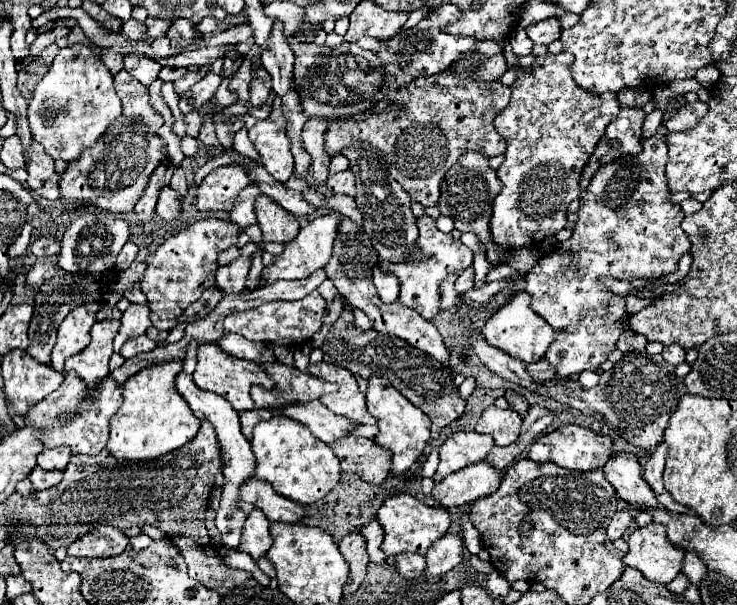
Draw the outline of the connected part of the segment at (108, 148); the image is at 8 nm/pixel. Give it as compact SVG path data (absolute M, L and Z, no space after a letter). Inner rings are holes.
M121 71L115 75L115 89L123 103L123 117L117 119L117 123L113 123L113 127L109 127L109 131L105 131L105 135L99 139L99 143L95 147L91 147L83 155L81 161L69 163L67 171L61 175L59 189L61 189L61 199L67 209L77 207L79 203L91 203L91 205L97 205L111 213L131 211L135 207L135 203L139 201L141 191L147 187L149 175L155 171L157 163L161 163L161 155L165 155L165 141L157 135L157 129L163 125L163 117L151 107L145 85L137 83L137 79L133 79L127 71Z

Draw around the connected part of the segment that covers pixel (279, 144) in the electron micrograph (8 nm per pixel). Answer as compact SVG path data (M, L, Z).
M281 101L279 113L277 105L273 105L273 111L267 119L257 121L249 129L249 139L253 141L255 149L261 155L261 163L271 173L271 177L279 183L285 183L295 169L293 155L291 155L291 143L285 135L285 117L281 115Z

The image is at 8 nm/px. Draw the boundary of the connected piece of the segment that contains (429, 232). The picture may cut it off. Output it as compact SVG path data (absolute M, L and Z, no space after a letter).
M423 215L417 219L419 227L419 237L417 237L417 247L423 253L423 259L415 261L403 261L403 263L387 263L379 259L379 265L385 267L385 271L393 273L399 279L401 293L399 293L399 303L413 307L419 315L425 319L433 319L439 313L439 301L441 301L441 291L439 285L449 273L457 273L473 263L473 253L459 241L453 239L451 233L441 233L435 225L435 221L429 215Z

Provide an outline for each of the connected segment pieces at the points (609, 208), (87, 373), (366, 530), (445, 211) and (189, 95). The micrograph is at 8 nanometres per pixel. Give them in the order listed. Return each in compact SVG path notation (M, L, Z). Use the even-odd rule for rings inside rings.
M653 135L649 139L641 139L641 143L643 151L639 155L609 163L593 175L577 211L577 221L571 237L559 243L555 251L541 257L525 275L525 291L529 291L529 295L533 297L533 309L537 309L537 315L541 315L555 331L555 341L549 345L545 359L555 369L555 375L559 379L577 377L585 369L599 371L601 363L607 361L607 355L617 349L619 335L631 329L625 295L617 295L607 289L603 277L613 277L619 281L665 277L677 271L681 255L691 247L687 235L681 229L681 219L685 217L685 213L679 205L673 205L669 201L671 193L665 179L665 137Z
M97 321L91 327L91 343L85 351L65 361L65 371L75 371L89 389L109 375L109 357L113 355L113 339L119 329L119 321Z
M373 519L371 523L361 527L363 537L367 539L367 551L369 551L369 559L373 563L385 563L387 555L381 551L381 543L383 543L383 527Z
M467 151L459 157L459 161L447 171L443 183L441 183L441 199L437 203L441 215L451 217L455 221L455 227L459 231L473 231L479 235L487 249L487 257L491 263L505 263L505 251L493 241L493 235L489 231L491 223L491 209L493 209L493 199L501 191L501 181L497 177L497 171L489 167L489 157L477 151Z
M209 71L199 83L195 83L195 85L183 95L183 99L179 101L181 113L189 113L189 111L197 109L199 105L203 105L205 101L209 101L209 99L215 95L215 91L219 89L221 81L223 81L221 75L217 75L215 71Z

